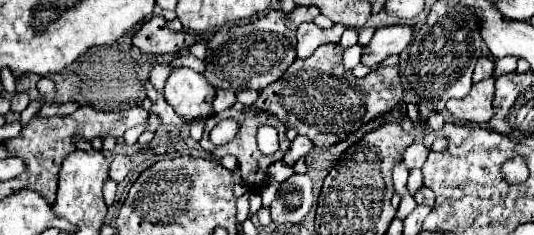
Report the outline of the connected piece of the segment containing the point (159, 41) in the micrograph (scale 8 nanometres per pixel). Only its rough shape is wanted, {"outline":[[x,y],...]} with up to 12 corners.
{"outline":[[154,16],[132,36],[142,52],[176,54],[198,42],[188,32],[168,28]]}

